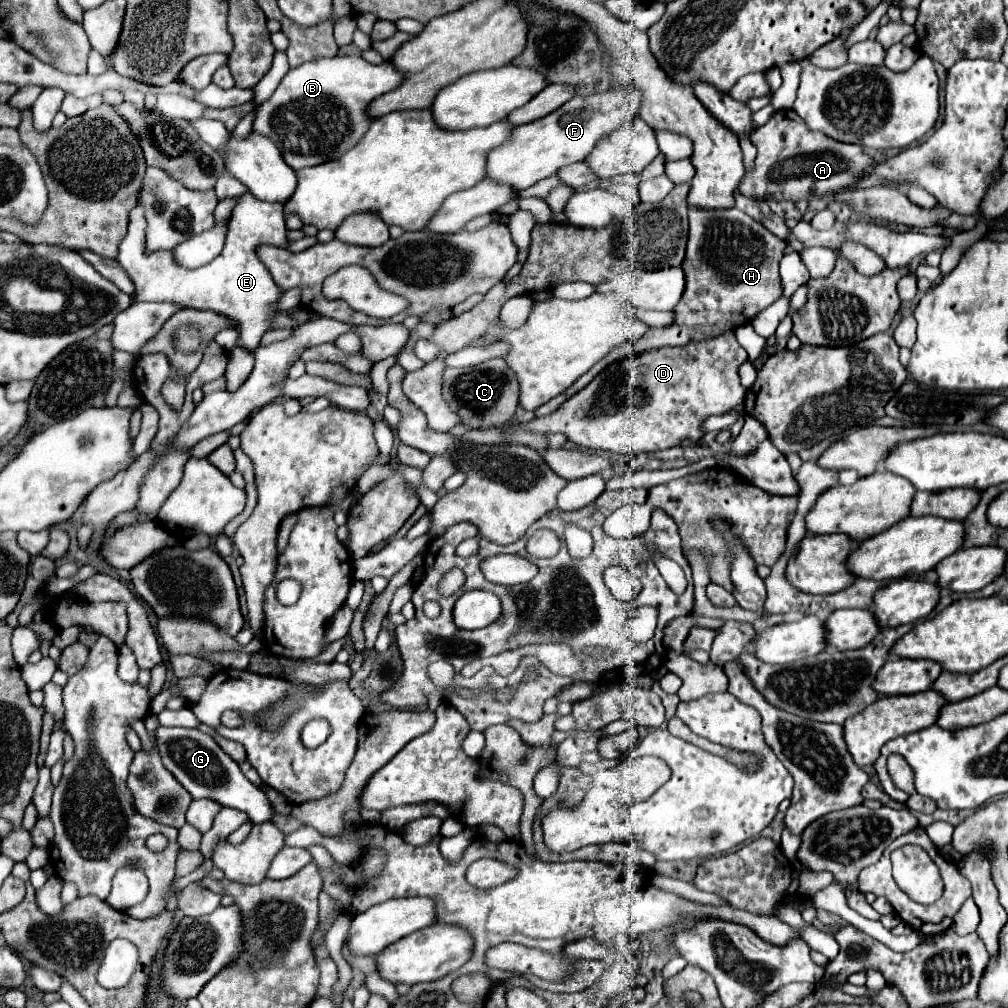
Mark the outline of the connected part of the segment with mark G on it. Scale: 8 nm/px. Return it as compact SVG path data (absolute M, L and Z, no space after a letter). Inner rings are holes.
M161 726L157 730L157 742L159 742L159 754L165 768L179 780L179 784L193 796L193 800L209 798L221 806L241 810L249 816L251 822L271 820L273 808L267 796L243 776L237 762L231 756L227 756L211 736L199 732L197 728L191 730L191 728Z

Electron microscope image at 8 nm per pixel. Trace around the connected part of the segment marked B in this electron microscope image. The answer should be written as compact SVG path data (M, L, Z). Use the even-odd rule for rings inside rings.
M335 56L305 62L291 68L277 90L257 108L253 132L267 136L277 144L293 170L317 166L325 160L337 160L367 132L371 120L365 114L367 104L391 88L397 88L403 74L393 64L373 66L361 56Z

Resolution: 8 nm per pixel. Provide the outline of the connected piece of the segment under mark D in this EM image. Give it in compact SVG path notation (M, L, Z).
M727 330L707 344L697 348L695 356L687 354L687 346L661 346L645 350L637 356L627 356L611 366L607 366L601 374L597 374L581 392L571 396L561 408L545 418L535 418L529 424L517 424L521 428L529 428L541 434L561 432L571 442L595 450L609 450L617 454L643 454L655 450L667 450L677 446L677 440L687 436L693 440L701 440L701 422L713 414L725 414L733 406L745 400L745 388L739 384L737 368L747 360L747 352L735 340L733 330Z

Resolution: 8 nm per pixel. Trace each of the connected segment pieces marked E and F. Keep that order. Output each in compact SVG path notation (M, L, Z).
M249 192L237 198L235 206L245 206L245 210L237 208L229 220L229 232L225 240L223 252L211 260L207 266L187 270L175 264L173 254L151 252L145 246L145 214L137 204L129 214L129 232L119 246L117 262L129 272L135 282L135 300L139 302L177 302L183 306L191 306L197 310L211 310L217 314L227 314L233 320L241 322L241 340L239 346L247 350L255 350L261 336L269 330L269 320L275 314L273 304L283 294L269 270L257 260L255 248L259 244L275 244L279 248L287 246L285 238L285 218L281 204L261 202Z
M617 88L593 96L573 96L565 106L557 108L549 116L515 126L505 144L489 150L487 178L509 186L513 192L521 192L535 182L553 176L559 168L581 162L601 136L609 134L613 128L621 128L637 116L639 98L641 92L635 88Z

